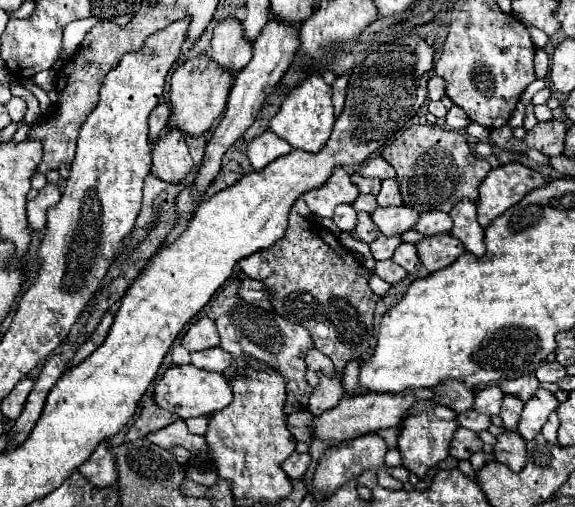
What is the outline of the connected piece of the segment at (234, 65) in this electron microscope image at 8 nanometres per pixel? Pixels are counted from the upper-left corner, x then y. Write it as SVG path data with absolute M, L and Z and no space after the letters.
M227 19L213 31L211 59L231 75L237 75L251 61L251 43L243 39L243 27L239 19Z

